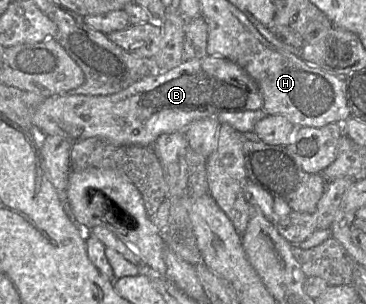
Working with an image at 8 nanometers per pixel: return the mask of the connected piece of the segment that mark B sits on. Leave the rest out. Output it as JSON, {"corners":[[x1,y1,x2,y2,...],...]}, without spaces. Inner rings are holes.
{"corners":[[207,55,146,76,111,95,45,97,34,109,33,124,46,136,60,135,72,143,101,138,118,146,151,147,161,135,184,131,197,120,262,106,260,90,244,69,228,59]]}

